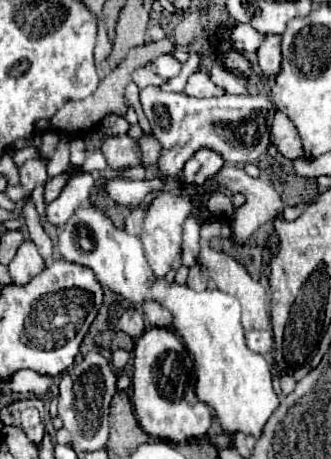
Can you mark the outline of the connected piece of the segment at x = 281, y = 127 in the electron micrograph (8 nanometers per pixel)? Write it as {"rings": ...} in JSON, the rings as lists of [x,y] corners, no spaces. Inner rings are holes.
{"rings":[[[279,110],[275,114],[272,128],[270,128],[270,142],[290,160],[306,158],[306,152],[302,150],[298,132],[294,130],[294,124]]]}

